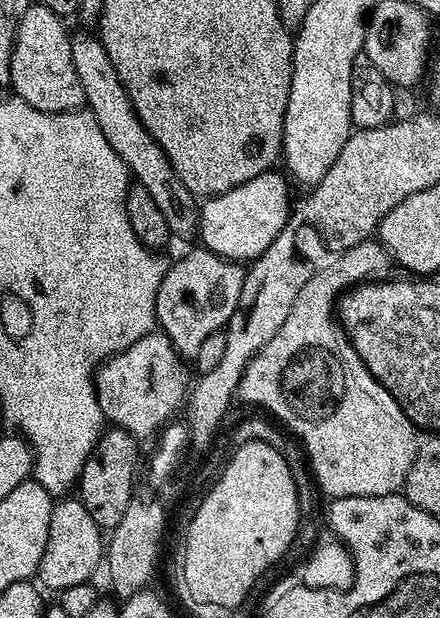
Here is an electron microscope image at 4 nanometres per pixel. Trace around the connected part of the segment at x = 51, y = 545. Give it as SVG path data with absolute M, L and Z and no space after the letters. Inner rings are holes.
M70 497L55 501L52 520L48 524L48 544L44 544L44 556L40 556L36 578L47 591L61 592L64 588L72 588L72 584L91 581L104 562L103 531L98 529L96 520L88 516L88 508L84 508L81 500Z

